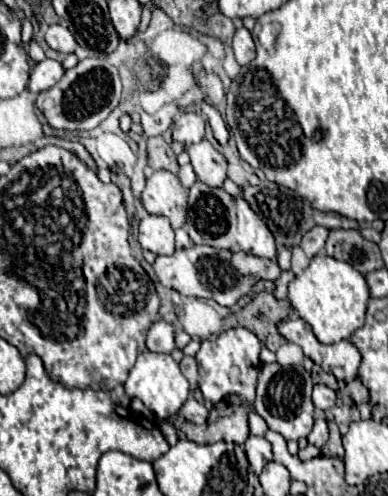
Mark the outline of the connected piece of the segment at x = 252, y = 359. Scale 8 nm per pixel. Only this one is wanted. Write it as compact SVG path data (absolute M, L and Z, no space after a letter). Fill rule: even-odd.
M228 328L220 332L216 338L202 340L202 346L196 354L198 362L198 372L200 372L200 390L204 394L206 402L218 404L226 396L240 396L244 406L254 404L254 392L256 392L256 380L258 380L258 370L260 370L260 340L256 334L252 334L246 328Z

